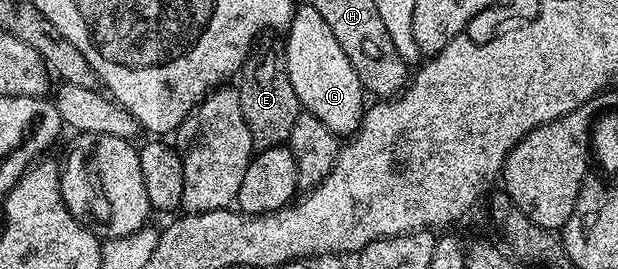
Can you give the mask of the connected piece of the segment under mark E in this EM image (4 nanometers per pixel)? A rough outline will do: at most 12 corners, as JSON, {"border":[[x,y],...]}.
{"border":[[257,41],[238,75],[257,151],[285,145],[302,113],[283,45]]}

